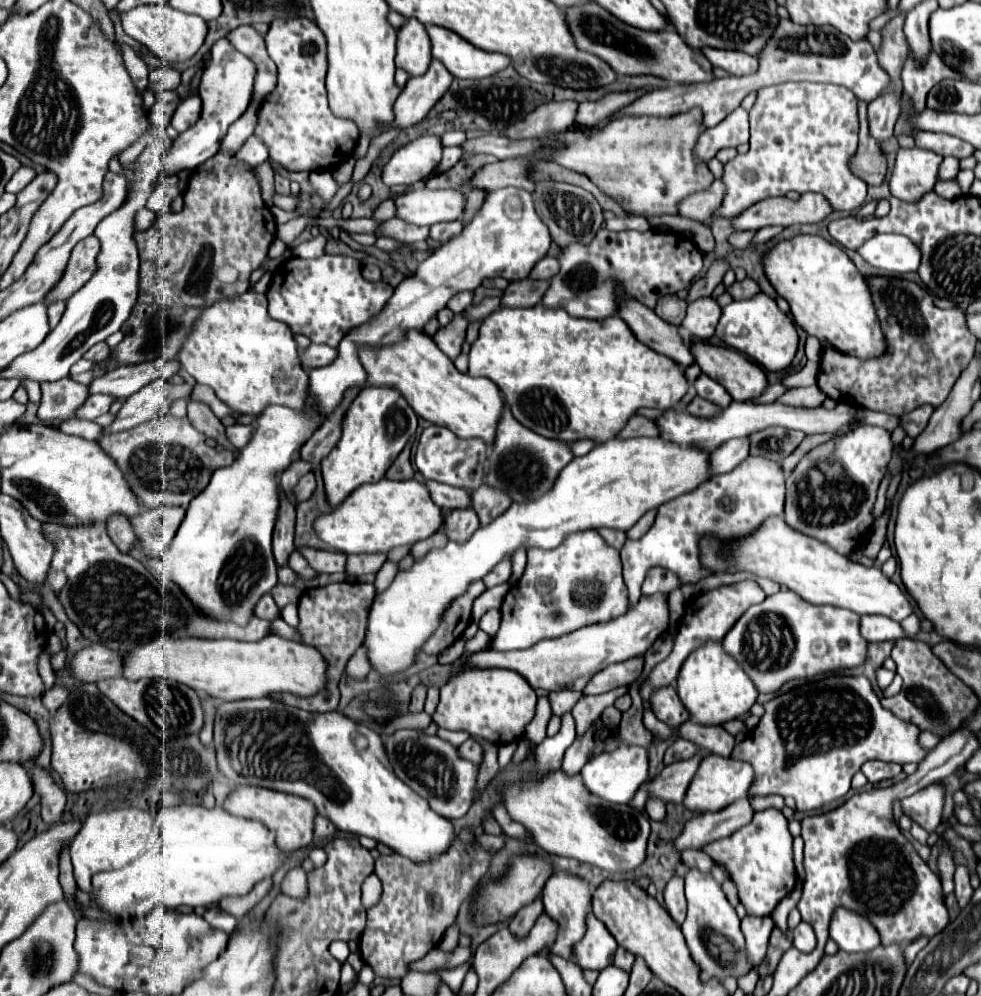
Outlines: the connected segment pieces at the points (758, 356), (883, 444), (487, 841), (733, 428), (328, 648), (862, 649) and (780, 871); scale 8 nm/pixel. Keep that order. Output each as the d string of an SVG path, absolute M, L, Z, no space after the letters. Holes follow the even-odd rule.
M756 293L750 299L732 301L730 305L726 305L722 309L722 317L716 327L716 337L724 345L748 355L768 371L786 369L792 363L798 349L798 331L792 319L786 313L782 313L776 301L766 293Z
M858 427L852 433L836 437L810 451L786 479L784 521L788 527L824 541L842 555L856 549L862 533L872 525L870 511L876 503L876 491L886 465L892 457L892 447L890 431L880 427ZM820 463L828 463L826 467L830 467L830 471L822 473L818 469Z
M484 833L480 837L480 847L474 849L456 839L452 847L430 865L414 865L400 855L380 855L376 859L374 873L382 881L382 895L380 901L368 909L368 923L360 941L366 965L370 965L374 973L384 979L402 979L408 975L408 963L422 959L428 951L438 947L444 931L456 921L460 903L476 885L468 883L468 877L482 873L482 861L486 855L496 853L502 845L504 833Z
M732 401L726 409L718 411L712 417L696 417L690 415L688 411L678 411L678 409L668 409L664 411L660 417L656 417L656 425L660 425L660 437L664 441L676 443L676 445L692 445L692 447L700 447L706 453L712 453L714 449L718 449L724 441L728 439L736 439L736 437L748 437L752 433L758 433L760 429L766 427L786 427L786 429L800 429L804 433L830 433L830 431L838 431L842 425L846 425L848 421L852 421L852 405L846 403L838 403L836 409L826 411L822 407L816 409L806 409L806 407L790 407L790 405L782 405L780 401L774 403L740 403L740 401Z
M330 583L326 587L314 587L302 593L298 601L298 615L300 615L300 625L296 627L300 635L300 643L310 645L318 649L326 661L326 687L320 693L314 693L310 697L300 697L292 693L272 693L266 695L268 699L280 701L290 707L298 707L304 711L314 711L314 713L326 713L334 711L340 701L340 677L344 673L346 661L356 653L356 649L364 641L364 629L366 629L366 617L368 609L376 597L376 587L374 583Z
M784 589L752 605L726 633L722 645L752 677L760 693L774 693L790 679L808 679L816 673L860 665L866 659L868 643L862 639L858 627L860 617L850 609L818 607Z
M778 809L756 813L744 829L738 829L722 841L706 845L704 853L728 869L748 915L770 915L780 899L794 889L796 869L792 861L792 835L788 831L786 817Z

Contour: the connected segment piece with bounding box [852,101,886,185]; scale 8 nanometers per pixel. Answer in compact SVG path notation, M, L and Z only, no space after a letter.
M858 101L858 119L860 119L860 143L858 151L852 157L852 171L864 179L868 185L880 185L886 175L886 159L880 153L880 145L868 133L866 121L866 103Z

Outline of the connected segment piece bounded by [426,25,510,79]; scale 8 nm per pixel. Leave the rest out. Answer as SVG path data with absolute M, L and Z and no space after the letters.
M426 25L432 43L432 57L438 59L456 79L490 77L510 65L502 53L480 51L460 35L438 25Z

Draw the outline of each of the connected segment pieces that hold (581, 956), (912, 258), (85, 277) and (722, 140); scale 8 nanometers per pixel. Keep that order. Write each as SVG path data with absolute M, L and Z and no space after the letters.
M588 913L586 935L574 947L576 963L582 969L602 971L602 969L606 969L610 965L616 947L618 947L618 943L608 933L606 925L602 921L598 921L592 913Z
M876 235L858 253L872 267L892 273L910 273L920 265L920 249L904 235Z
M96 235L86 237L80 241L68 259L68 265L60 277L60 281L48 291L48 297L44 297L44 305L50 305L52 301L68 301L72 293L76 293L80 287L90 281L94 265L96 265L96 255L100 251L100 241Z
M738 107L722 123L706 129L696 143L694 157L700 163L708 163L720 149L748 143L748 111Z

